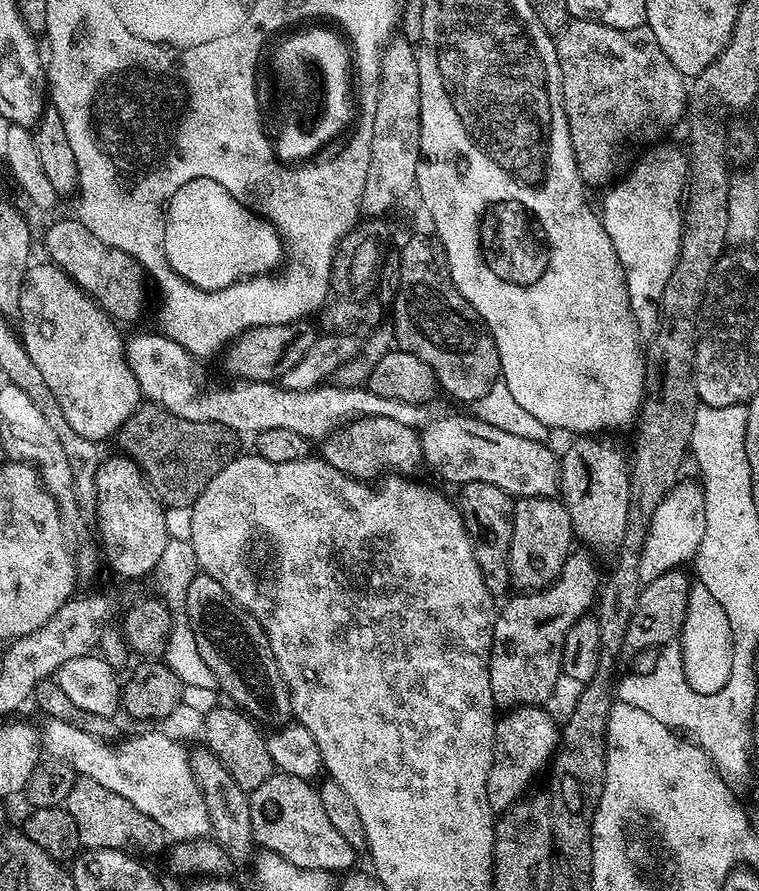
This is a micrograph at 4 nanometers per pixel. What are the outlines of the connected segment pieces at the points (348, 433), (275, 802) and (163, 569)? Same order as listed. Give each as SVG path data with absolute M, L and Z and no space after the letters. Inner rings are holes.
M362 416L350 420L345 427L327 437L319 448L319 455L327 460L330 466L353 480L365 482L375 481L383 475L382 471L386 474L412 474L412 471L422 464L419 431L410 426L402 426L402 422L394 422L394 418Z
M277 771L262 786L251 789L248 805L250 806L250 822L252 823L252 839L261 849L278 854L286 858L286 862L294 862L299 868L315 868L318 872L336 874L336 871L353 867L356 860L356 852L352 844L340 833L340 828L328 817L324 804L320 801L318 793L312 789L309 781L288 776L282 771Z
M176 536L169 537L154 571L159 597L171 611L176 612L173 615L171 632L168 635L167 646L164 648L162 656L165 664L177 674L185 687L189 689L192 687L198 690L213 689L215 691L218 685L214 674L211 673L210 666L206 665L206 662L203 661L202 656L199 654L198 644L194 641L193 631L190 630L188 620L182 611L186 591L189 590L190 582L196 575L196 569L196 555L194 554L192 542L182 536L181 538L176 538Z

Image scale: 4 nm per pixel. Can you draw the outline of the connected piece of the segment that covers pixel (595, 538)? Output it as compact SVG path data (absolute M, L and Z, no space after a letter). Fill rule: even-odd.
M584 434L560 456L559 499L570 514L572 534L581 545L589 549L616 550L623 541L630 521L631 486L630 464L612 444L603 444L591 435Z

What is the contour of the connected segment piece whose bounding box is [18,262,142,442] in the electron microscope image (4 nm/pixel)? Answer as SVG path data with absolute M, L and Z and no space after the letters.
M51 262L43 263L33 263L24 273L18 317L19 337L47 386L50 386L50 391L58 400L62 414L70 422L70 426L84 438L103 442L107 436L108 439L113 437L126 422L126 418L130 418L130 414L140 407L142 397L138 378L134 378L124 357L124 340L116 333L117 325L62 269Z

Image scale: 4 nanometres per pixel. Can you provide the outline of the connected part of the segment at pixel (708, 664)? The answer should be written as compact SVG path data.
M699 582L688 589L688 605L684 614L684 624L680 627L678 647L684 656L684 676L688 684L698 694L714 694L726 686L730 669L735 661L735 635L730 630L730 620L718 603L718 598L710 594L709 588Z

